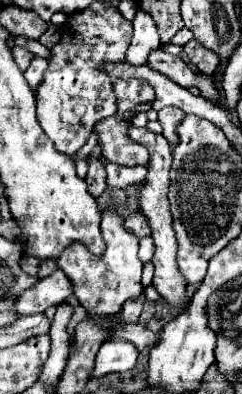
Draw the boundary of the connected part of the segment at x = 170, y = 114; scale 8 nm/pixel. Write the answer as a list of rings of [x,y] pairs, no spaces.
[[[165,107],[159,111],[159,123],[163,125],[163,137],[171,143],[171,147],[177,147],[177,133],[175,133],[175,127],[177,123],[185,117],[183,111],[179,111],[177,107]]]

